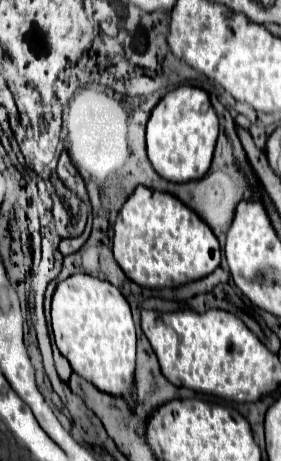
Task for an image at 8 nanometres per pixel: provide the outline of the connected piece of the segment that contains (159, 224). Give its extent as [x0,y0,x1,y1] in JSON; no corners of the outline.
[114,186,220,288]

